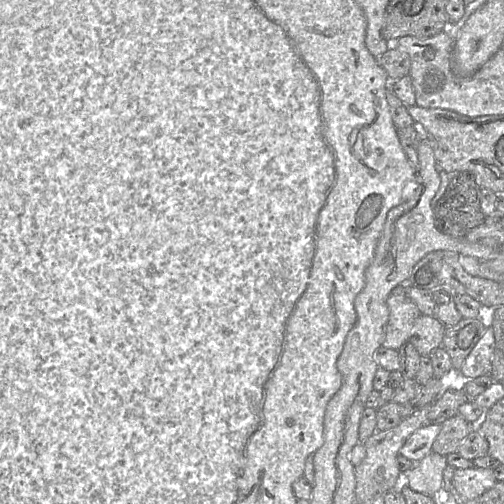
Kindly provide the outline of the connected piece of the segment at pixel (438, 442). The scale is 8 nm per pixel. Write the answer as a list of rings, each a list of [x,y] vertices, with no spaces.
[[[460,415],[447,419],[441,424],[441,430],[433,443],[432,452],[443,456],[456,453],[459,445],[472,428],[473,425]]]

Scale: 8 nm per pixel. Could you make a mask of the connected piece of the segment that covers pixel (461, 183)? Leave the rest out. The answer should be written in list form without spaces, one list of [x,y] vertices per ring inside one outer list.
[[[460,171],[451,174],[450,181],[440,197],[433,205],[434,224],[441,232],[455,238],[464,238],[473,228],[484,222],[481,210],[481,188],[471,171]]]

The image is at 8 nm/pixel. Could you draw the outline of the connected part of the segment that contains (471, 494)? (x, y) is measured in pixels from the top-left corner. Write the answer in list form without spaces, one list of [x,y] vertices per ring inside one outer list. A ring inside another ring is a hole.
[[[477,467],[455,469],[453,477],[454,490],[461,502],[477,498],[497,483],[493,470]]]

